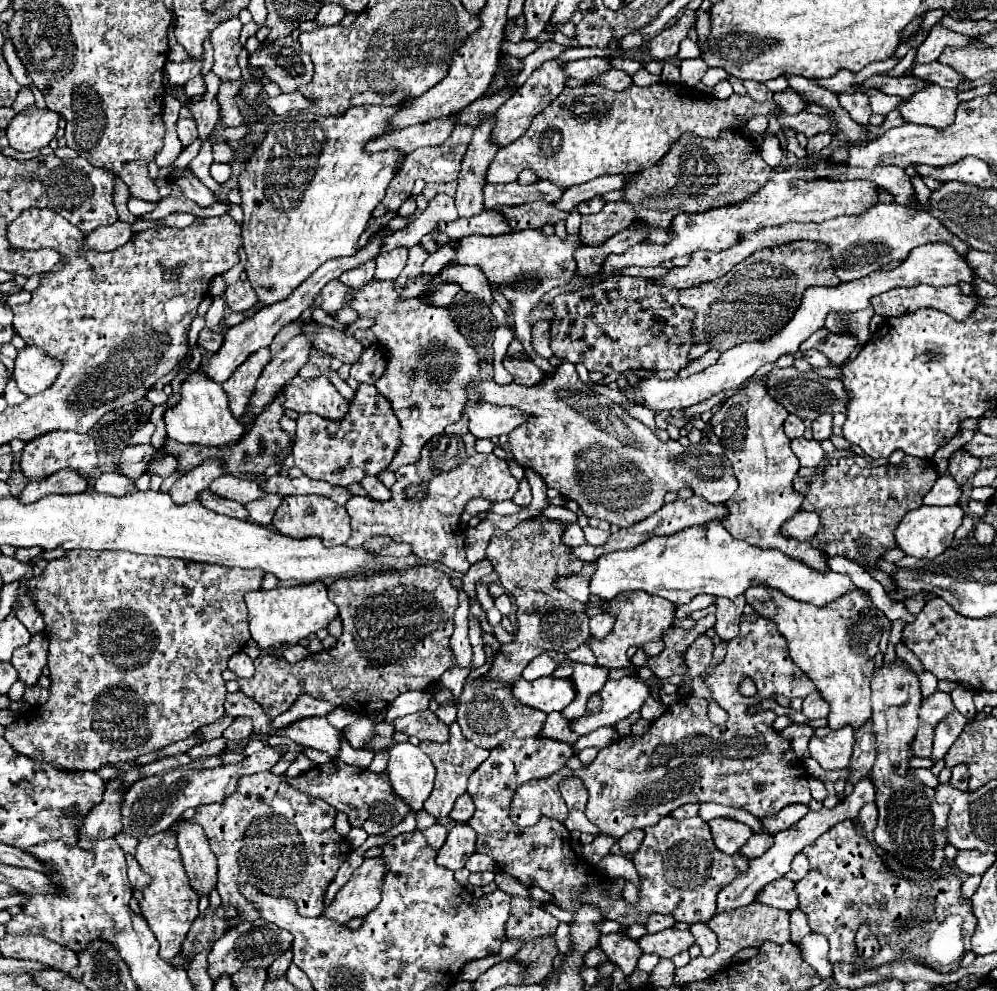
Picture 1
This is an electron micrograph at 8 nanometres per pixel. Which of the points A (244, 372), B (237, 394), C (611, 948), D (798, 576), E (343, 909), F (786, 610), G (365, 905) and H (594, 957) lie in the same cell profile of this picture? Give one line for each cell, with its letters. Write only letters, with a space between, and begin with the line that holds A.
A B
C
D
E G
F
H

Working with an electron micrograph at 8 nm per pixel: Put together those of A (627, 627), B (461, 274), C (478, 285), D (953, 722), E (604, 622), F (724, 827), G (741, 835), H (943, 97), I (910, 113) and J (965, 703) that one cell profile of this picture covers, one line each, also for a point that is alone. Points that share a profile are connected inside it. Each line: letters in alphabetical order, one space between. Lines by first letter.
A
B C
D
E
F G
H I
J

